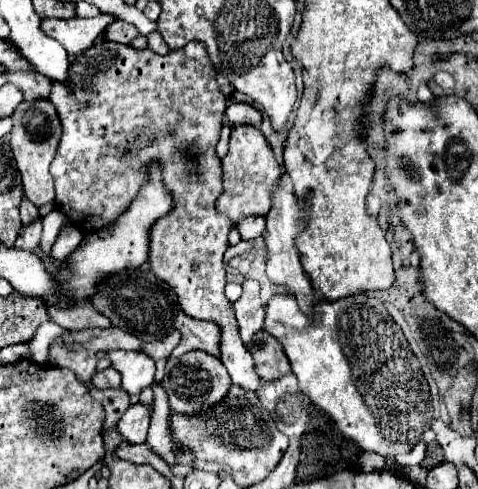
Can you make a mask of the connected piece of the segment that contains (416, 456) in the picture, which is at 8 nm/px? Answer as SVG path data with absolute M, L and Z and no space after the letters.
M420 440L410 452L404 452L404 454L398 454L395 456L396 462L401 467L419 465L425 458L426 455L426 442Z

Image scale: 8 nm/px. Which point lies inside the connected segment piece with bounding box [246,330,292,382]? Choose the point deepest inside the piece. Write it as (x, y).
(271, 361)

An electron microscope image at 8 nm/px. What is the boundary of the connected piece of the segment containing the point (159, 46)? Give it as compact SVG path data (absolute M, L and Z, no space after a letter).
M158 32L148 34L148 44L150 44L150 48L152 48L156 54L168 54L168 52L170 52L170 48L166 46L166 42L162 40L162 36L160 36Z

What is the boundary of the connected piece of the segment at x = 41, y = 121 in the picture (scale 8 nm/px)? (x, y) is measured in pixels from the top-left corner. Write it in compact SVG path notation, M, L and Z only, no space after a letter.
M38 100L38 104L22 102L14 110L12 118L14 118L14 128L12 128L10 144L12 144L12 152L14 152L14 158L16 158L20 176L22 176L24 194L36 208L40 208L48 202L54 202L54 196L56 196L54 182L52 182L48 168L50 168L50 162L54 160L58 142L62 138L62 124L50 100Z

